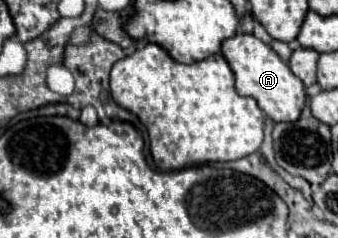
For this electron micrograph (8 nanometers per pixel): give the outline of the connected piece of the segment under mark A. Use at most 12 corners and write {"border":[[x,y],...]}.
{"border":[[248,33],[222,43],[236,91],[274,121],[298,119],[306,91]]}

